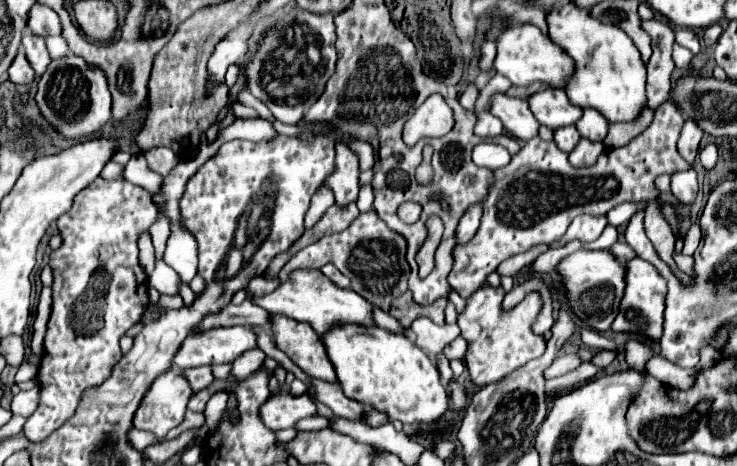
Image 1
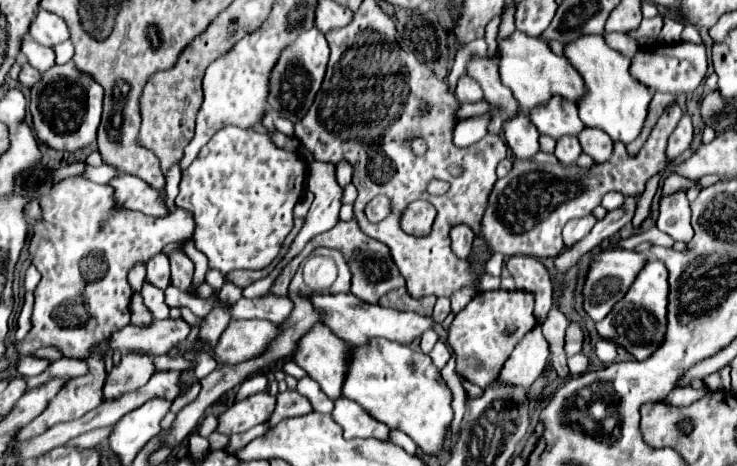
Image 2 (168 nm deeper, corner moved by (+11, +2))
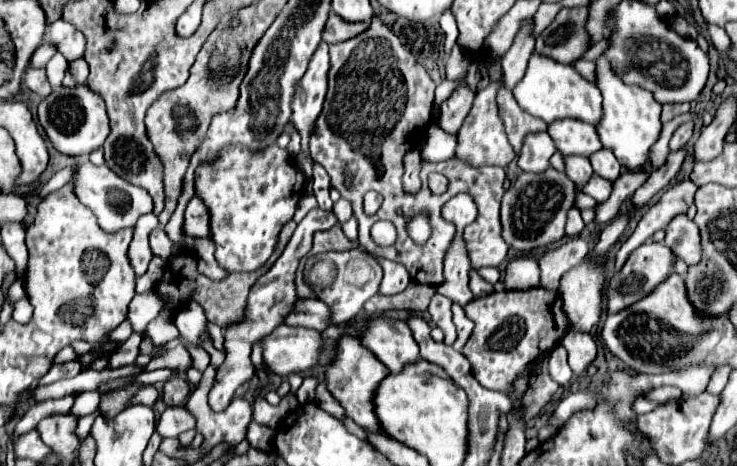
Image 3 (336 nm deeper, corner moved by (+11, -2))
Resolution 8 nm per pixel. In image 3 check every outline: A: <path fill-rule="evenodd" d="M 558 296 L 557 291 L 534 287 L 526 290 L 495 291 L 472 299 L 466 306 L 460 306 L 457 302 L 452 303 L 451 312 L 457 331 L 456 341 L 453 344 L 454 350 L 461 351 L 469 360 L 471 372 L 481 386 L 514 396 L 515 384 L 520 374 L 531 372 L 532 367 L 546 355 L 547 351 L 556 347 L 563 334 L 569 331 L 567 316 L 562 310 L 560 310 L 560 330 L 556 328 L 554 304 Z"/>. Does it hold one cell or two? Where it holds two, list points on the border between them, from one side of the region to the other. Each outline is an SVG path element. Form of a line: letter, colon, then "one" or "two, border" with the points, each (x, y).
A: two, border (463, 306), (463, 312), (474, 325), (461, 351)

